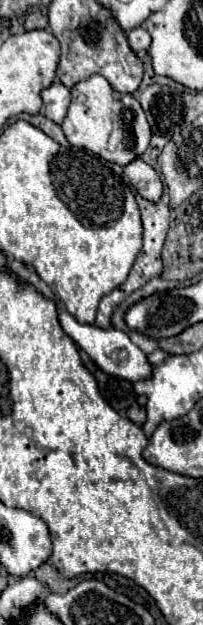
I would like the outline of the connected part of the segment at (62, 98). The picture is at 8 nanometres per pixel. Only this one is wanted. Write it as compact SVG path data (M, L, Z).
M55 78L55 82L41 92L41 100L43 100L43 114L53 122L61 124L67 116L67 108L71 102L69 90Z

